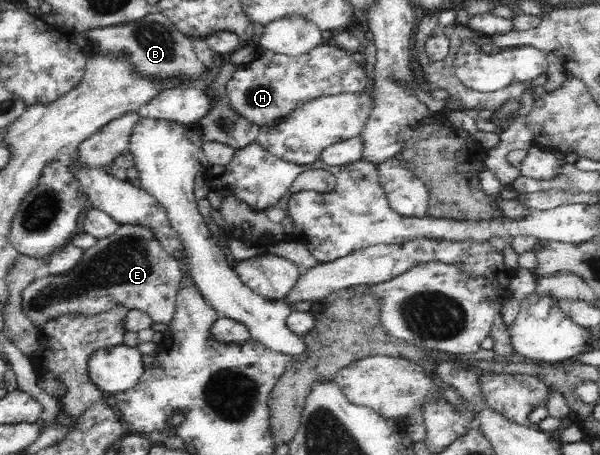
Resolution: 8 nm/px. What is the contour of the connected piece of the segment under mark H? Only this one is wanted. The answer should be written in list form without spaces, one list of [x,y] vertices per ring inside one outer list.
[[[327,42],[306,51],[304,54],[294,56],[276,54],[266,49],[259,50],[254,55],[254,59],[241,64],[237,70],[232,72],[230,80],[226,83],[225,93],[228,96],[227,105],[235,114],[245,118],[250,124],[264,127],[284,122],[293,110],[313,98],[368,90],[370,82],[363,65],[353,59],[352,53],[334,46],[331,42]]]

